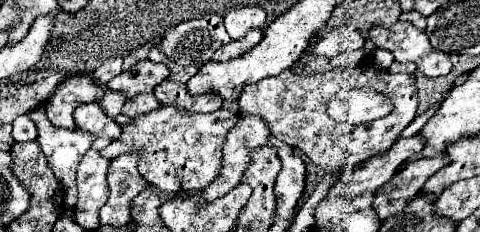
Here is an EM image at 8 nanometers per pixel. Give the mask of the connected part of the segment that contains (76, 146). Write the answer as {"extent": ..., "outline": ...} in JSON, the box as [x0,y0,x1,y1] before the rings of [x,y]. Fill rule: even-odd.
{"extent":[28,107,96,208],"outline":[[[36,107],[28,113],[28,117],[36,123],[36,129],[38,129],[38,143],[42,147],[42,151],[46,153],[48,157],[48,163],[50,163],[50,169],[54,171],[56,179],[62,183],[64,189],[64,206],[66,208],[74,208],[76,205],[76,199],[78,199],[78,189],[76,185],[76,167],[80,163],[80,159],[84,157],[84,153],[92,147],[96,135],[88,135],[80,129],[76,131],[66,131],[66,129],[58,129],[54,127],[48,119],[46,119],[46,111],[44,107]]]}

